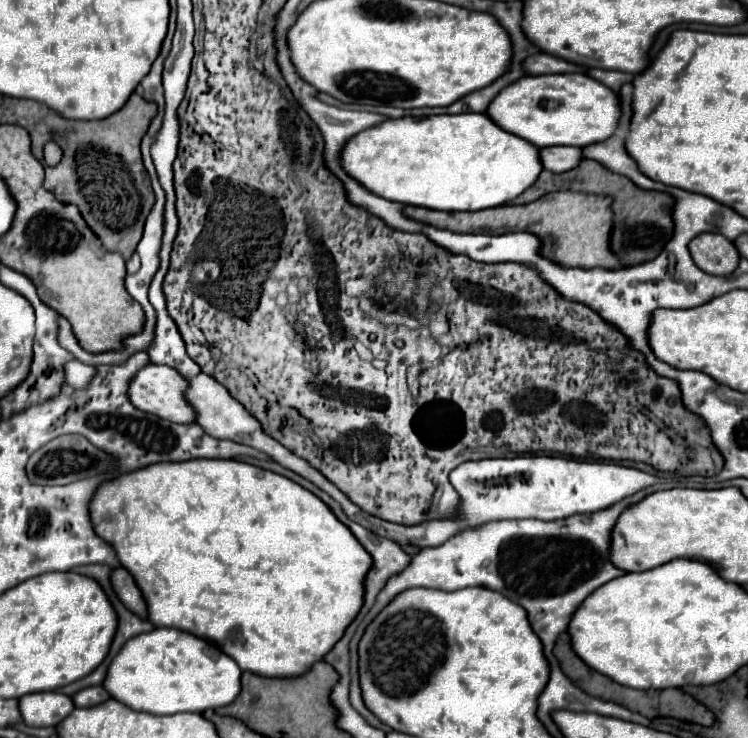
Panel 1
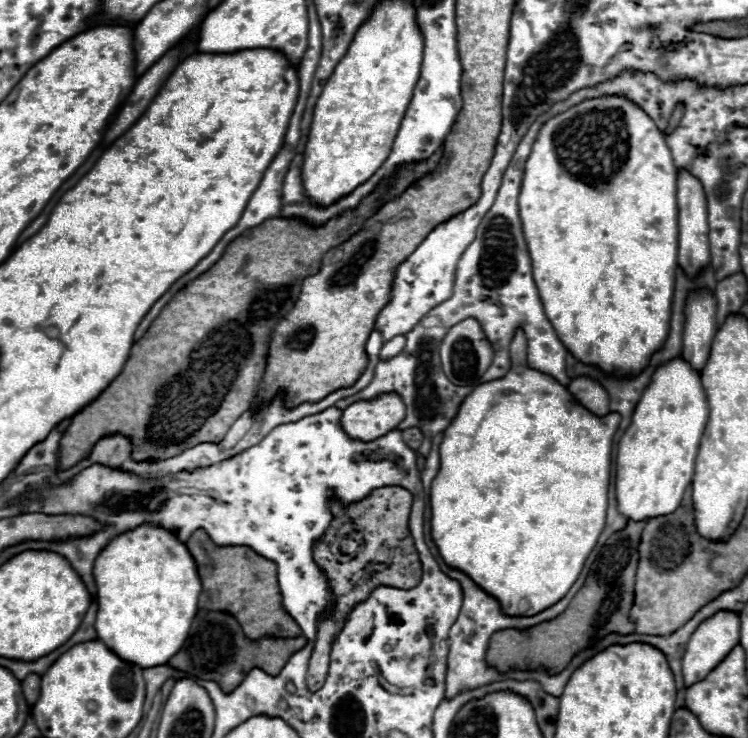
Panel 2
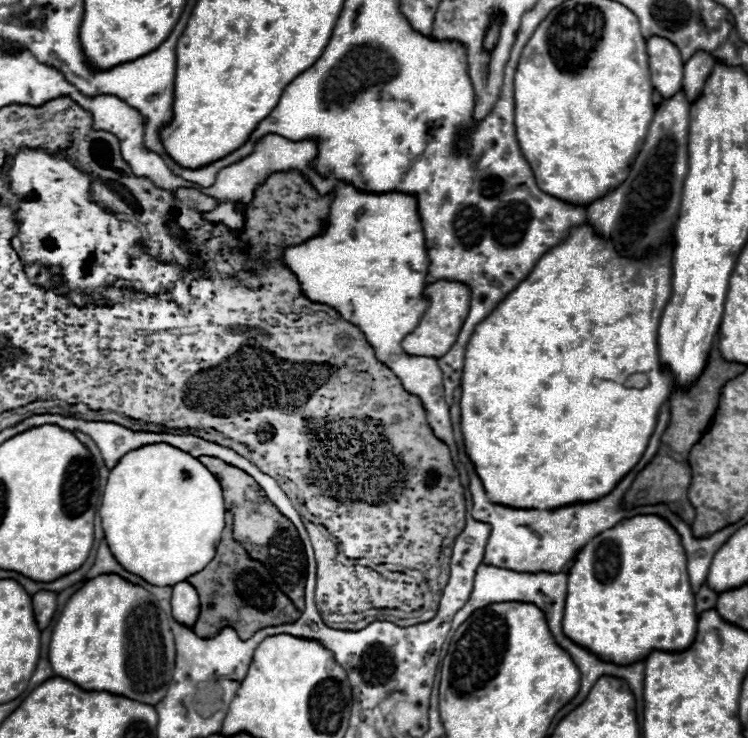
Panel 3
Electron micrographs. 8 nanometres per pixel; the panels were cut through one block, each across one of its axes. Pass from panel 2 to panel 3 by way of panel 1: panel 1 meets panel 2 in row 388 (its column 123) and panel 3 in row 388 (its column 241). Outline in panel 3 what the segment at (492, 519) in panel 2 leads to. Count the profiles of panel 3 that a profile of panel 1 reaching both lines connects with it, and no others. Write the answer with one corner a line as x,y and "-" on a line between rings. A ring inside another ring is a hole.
588,224
574,228
570,238
552,248
538,260
532,276
516,288
516,292
504,298
504,304
476,328
472,340
468,342
468,352
464,360
464,376
462,376
462,398
460,398
460,426
464,448
474,464
484,490
490,500
496,504
508,504
512,508
532,508
532,510
550,510
562,508
578,502
592,502
612,492
614,486
640,462
648,440
654,432
656,418
660,406
668,400
668,384
670,376
662,372
662,364
658,358
658,324
664,312
664,306
670,298
670,276
672,276
672,248
666,248
660,256
652,260
628,260
620,258
610,242
600,240
-
632,374
646,374
648,384
644,388
626,386

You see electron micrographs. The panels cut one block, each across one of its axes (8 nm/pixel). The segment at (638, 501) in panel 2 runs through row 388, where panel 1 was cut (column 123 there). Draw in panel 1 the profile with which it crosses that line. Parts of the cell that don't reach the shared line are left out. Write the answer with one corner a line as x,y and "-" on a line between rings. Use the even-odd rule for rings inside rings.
156,628
146,634
130,638
108,666
104,688
106,692
138,712
150,714
178,714
204,712
230,704
240,692
238,664
208,646
194,634
176,628

